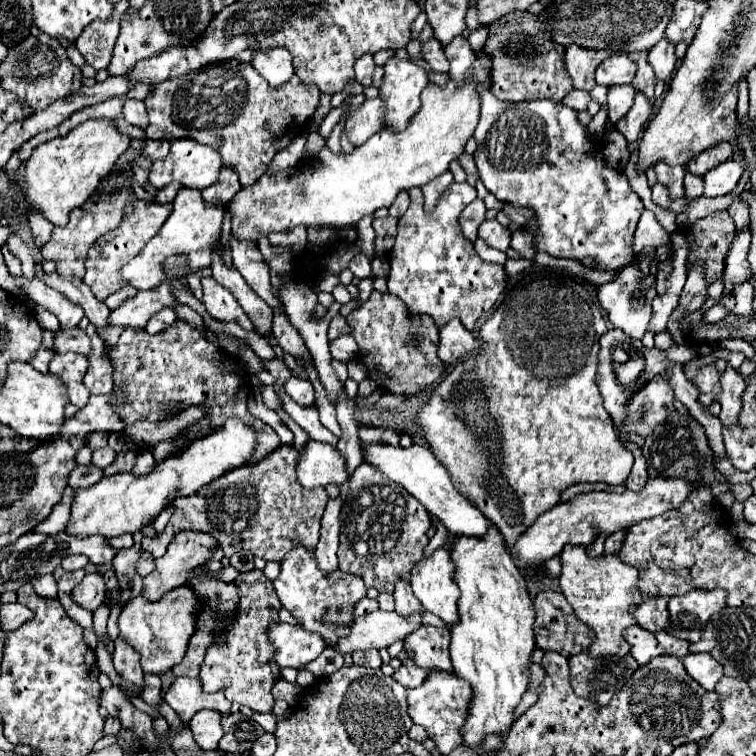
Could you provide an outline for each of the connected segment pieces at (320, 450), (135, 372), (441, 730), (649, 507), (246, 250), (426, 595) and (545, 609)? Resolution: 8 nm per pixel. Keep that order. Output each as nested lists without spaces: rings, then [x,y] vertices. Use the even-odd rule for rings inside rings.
[[[310,441],[306,453],[300,457],[298,481],[306,489],[314,489],[324,487],[328,483],[342,485],[342,481],[346,479],[346,459],[338,453],[338,449],[326,443]]]
[[[176,320],[172,327],[158,335],[148,335],[144,329],[126,329],[120,335],[116,347],[110,351],[110,361],[114,367],[114,387],[126,389],[126,401],[122,405],[114,403],[114,409],[118,409],[118,417],[122,417],[124,423],[156,423],[174,417],[192,405],[204,407],[212,423],[206,431],[196,433],[194,439],[202,439],[214,433],[214,429],[222,429],[222,421],[226,421],[226,417],[242,417],[246,425],[254,425],[254,429],[258,429],[258,449],[254,449],[254,457],[250,457],[250,461],[246,463],[256,465],[280,447],[280,439],[270,425],[252,417],[248,411],[250,383],[244,363],[224,353],[205,337],[202,337],[202,343],[198,341],[200,331],[183,320]],[[176,403],[182,405],[182,409],[170,407]]]
[[[430,671],[430,677],[426,677],[420,687],[408,689],[406,701],[410,719],[426,729],[442,755],[448,755],[462,745],[462,721],[466,721],[466,705],[470,705],[470,685],[466,685],[466,681],[454,677],[454,673]]]
[[[656,477],[656,479],[648,479],[648,483],[644,485],[642,491],[634,493],[634,491],[626,491],[626,493],[580,493],[576,497],[572,497],[566,503],[556,505],[554,509],[546,511],[544,515],[540,515],[536,519],[536,523],[522,533],[522,537],[516,541],[516,545],[510,549],[510,555],[514,557],[514,563],[518,565],[518,569],[524,569],[528,563],[544,563],[546,559],[562,553],[564,545],[592,545],[594,543],[594,535],[600,533],[608,533],[612,535],[618,529],[628,529],[630,525],[644,521],[644,519],[652,519],[660,513],[666,513],[670,509],[678,509],[682,505],[682,501],[692,493],[692,489],[696,489],[700,485],[690,485],[690,481],[682,481],[682,479],[674,479],[674,477]]]
[[[232,237],[230,249],[232,249],[234,267],[240,269],[242,277],[256,291],[256,295],[262,297],[272,309],[280,309],[282,305],[274,297],[272,287],[270,287],[270,269],[258,251],[258,245],[252,241],[238,241]]]
[[[438,547],[428,559],[422,559],[412,569],[412,591],[422,607],[438,615],[446,625],[458,623],[456,601],[460,597],[458,585],[452,581],[454,563],[450,561],[450,551]]]
[[[540,591],[534,599],[534,609],[536,609],[536,621],[534,621],[534,635],[536,635],[536,647],[542,651],[556,651],[562,653],[564,657],[572,657],[584,649],[594,639],[594,633],[588,625],[578,621],[574,615],[574,609],[566,601],[566,597],[558,591]]]

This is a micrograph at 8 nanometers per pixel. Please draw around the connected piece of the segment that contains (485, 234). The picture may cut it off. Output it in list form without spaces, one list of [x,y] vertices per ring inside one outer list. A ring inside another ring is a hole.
[[[484,221],[478,229],[478,237],[500,251],[508,251],[510,247],[510,229],[502,227],[498,221]]]

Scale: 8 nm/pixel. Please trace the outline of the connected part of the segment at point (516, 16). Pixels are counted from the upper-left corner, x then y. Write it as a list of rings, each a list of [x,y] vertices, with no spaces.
[[[550,7],[548,13],[532,15],[528,11],[514,11],[500,21],[490,25],[490,37],[484,51],[492,57],[492,93],[494,97],[510,103],[552,99],[562,101],[574,87],[572,79],[564,67],[564,47],[550,41],[544,33],[544,15],[552,15],[556,9]]]

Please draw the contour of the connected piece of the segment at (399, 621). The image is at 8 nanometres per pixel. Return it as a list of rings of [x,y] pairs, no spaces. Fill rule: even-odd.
[[[376,609],[368,617],[356,617],[350,623],[350,633],[330,649],[342,655],[352,655],[354,651],[366,649],[382,649],[398,639],[404,639],[420,625],[422,625],[422,611],[410,617],[398,617],[396,611]]]

